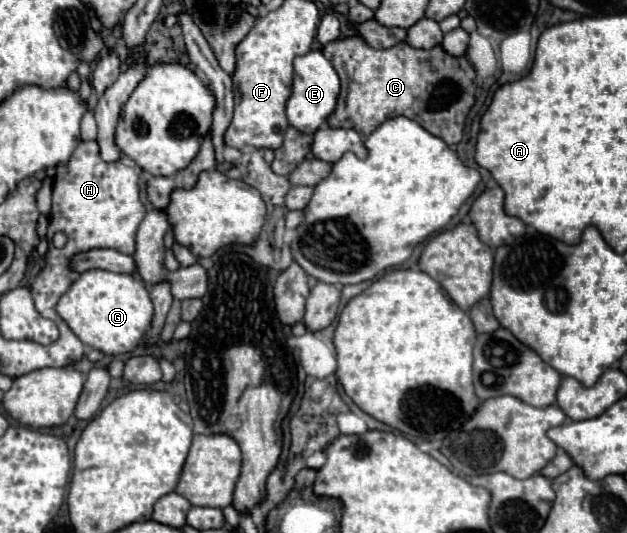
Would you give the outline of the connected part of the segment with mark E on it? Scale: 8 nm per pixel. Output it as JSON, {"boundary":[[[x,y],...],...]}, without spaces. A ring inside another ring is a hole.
{"boundary":[[[310,50],[302,56],[296,56],[294,74],[298,78],[294,78],[292,82],[292,94],[286,102],[286,116],[288,116],[288,122],[300,132],[314,134],[336,108],[336,98],[340,94],[340,78],[334,66],[330,64],[330,60],[326,60],[326,56],[320,50]]]}

